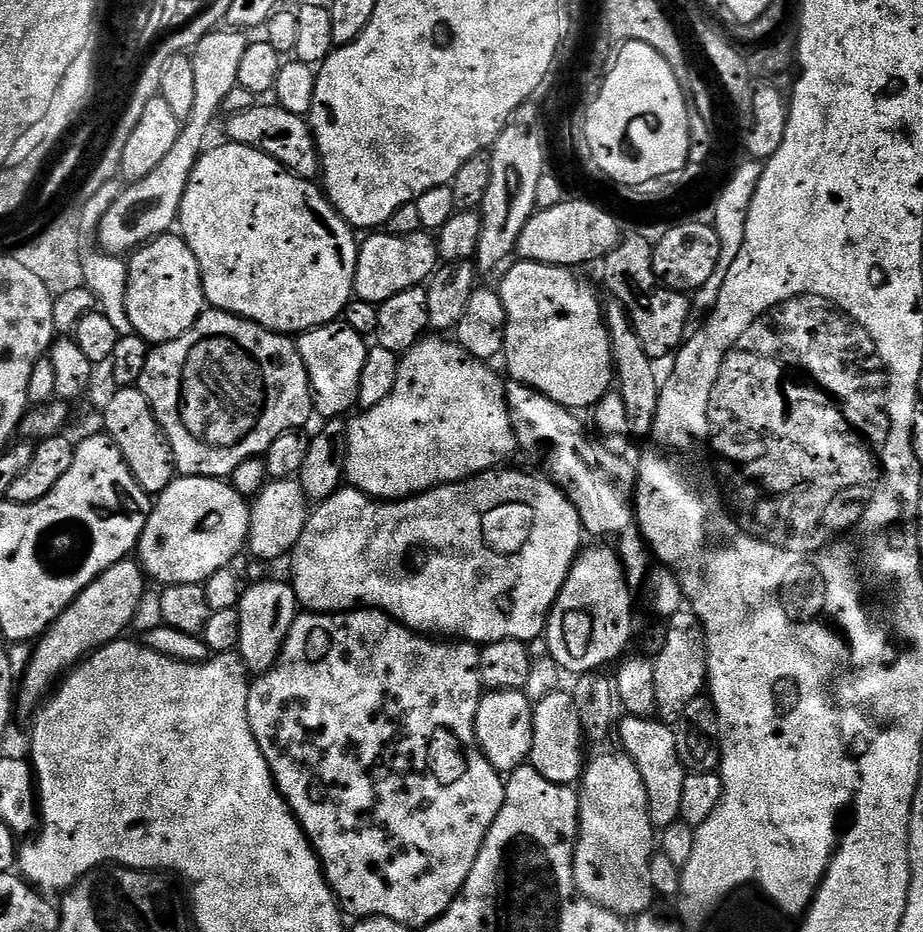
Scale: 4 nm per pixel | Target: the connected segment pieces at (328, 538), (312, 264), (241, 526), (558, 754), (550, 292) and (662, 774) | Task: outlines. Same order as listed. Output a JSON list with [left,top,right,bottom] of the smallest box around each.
[[290,470,586,646],[178,142,358,334],[134,475,252,586],[531,692,586,785],[498,259,614,410],[618,715,686,830]]

